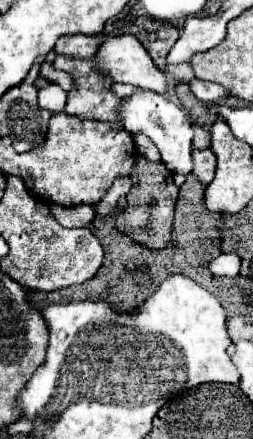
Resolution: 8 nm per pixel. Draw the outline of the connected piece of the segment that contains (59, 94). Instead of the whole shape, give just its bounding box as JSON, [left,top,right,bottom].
[38,84,66,114]

